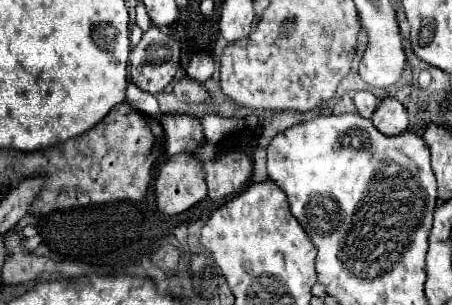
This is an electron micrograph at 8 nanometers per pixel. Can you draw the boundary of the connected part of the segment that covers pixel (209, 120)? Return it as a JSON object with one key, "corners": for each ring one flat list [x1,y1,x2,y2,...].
{"corners":[[202,115,200,121,202,121,204,137,210,143,218,143,218,141,222,141,228,135,238,133,240,127,242,127,242,121,234,119,234,117,226,119,226,117,220,117,220,115]]}

